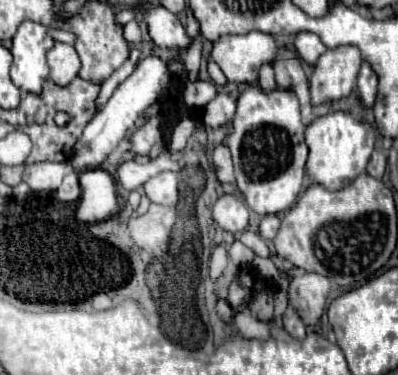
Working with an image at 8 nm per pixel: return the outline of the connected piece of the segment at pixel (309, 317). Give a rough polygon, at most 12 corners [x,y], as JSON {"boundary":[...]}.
{"boundary":[[318,272],[294,276],[288,296],[306,324],[324,312],[330,280]]}

